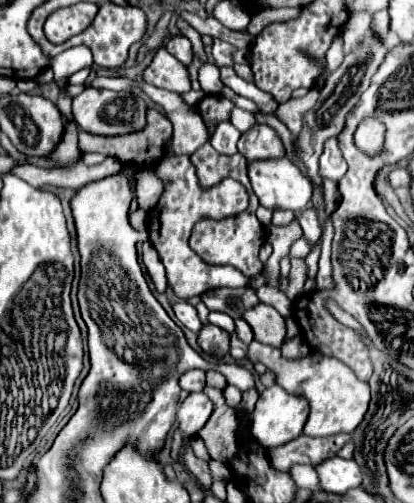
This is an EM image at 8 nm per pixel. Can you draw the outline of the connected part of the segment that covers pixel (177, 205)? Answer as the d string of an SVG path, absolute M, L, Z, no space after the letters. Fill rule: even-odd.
M175 155L175 157L164 157L155 168L156 175L164 184L163 193L157 207L149 213L149 241L157 249L161 263L167 271L167 283L175 291L179 299L191 299L199 297L201 293L217 287L245 287L247 277L241 275L231 265L207 265L203 259L189 247L189 235L193 225L203 217L215 217L223 219L229 215L237 215L247 209L249 197L241 183L233 179L223 179L213 189L203 191L197 183L195 167L189 161L187 155Z

